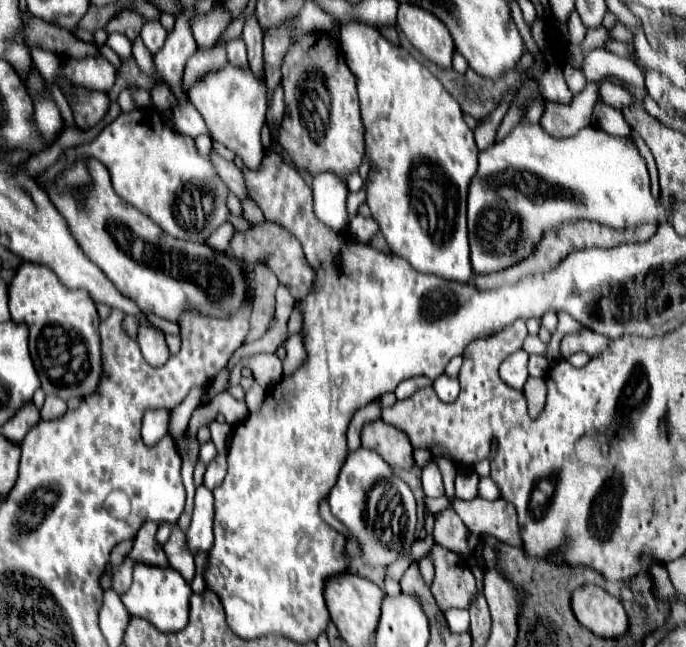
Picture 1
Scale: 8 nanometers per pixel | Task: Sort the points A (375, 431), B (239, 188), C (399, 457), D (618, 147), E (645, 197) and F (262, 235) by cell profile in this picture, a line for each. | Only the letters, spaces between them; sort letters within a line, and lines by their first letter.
A C
B
D E
F

